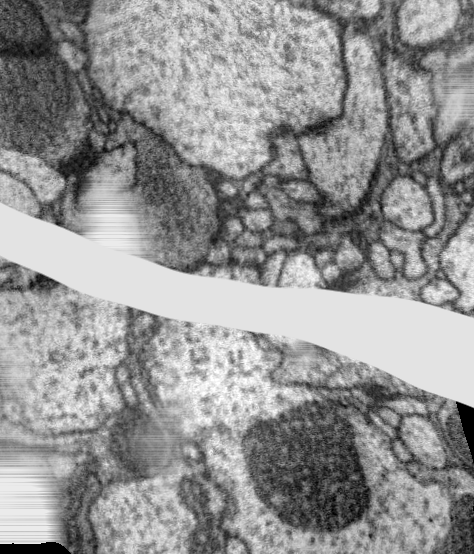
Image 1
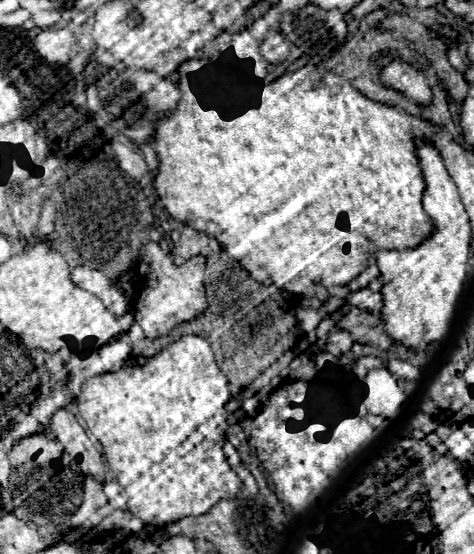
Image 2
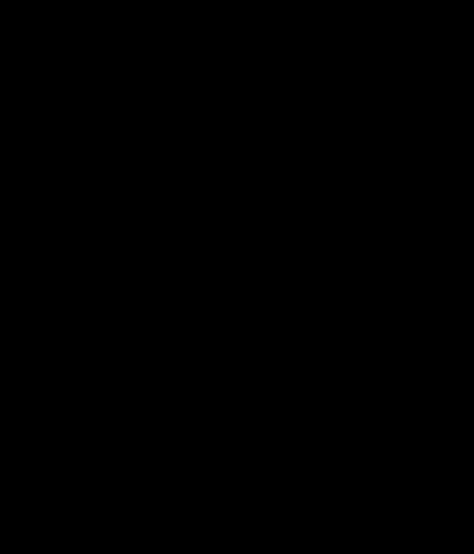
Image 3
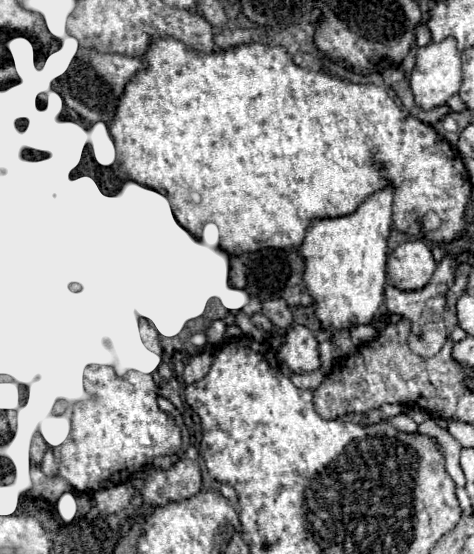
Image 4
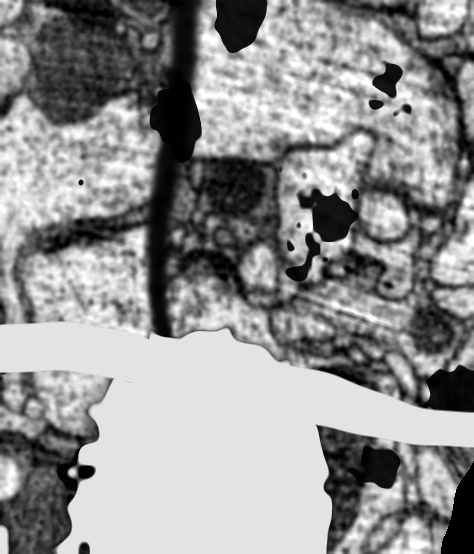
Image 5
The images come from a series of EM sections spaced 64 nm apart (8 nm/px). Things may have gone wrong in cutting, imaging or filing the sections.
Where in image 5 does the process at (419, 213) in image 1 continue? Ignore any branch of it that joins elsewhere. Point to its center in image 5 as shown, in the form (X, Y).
(382, 216)

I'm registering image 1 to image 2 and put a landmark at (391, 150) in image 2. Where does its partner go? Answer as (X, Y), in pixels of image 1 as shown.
(322, 57)

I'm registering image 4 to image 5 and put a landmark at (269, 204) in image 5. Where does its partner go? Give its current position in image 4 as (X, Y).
(300, 286)

